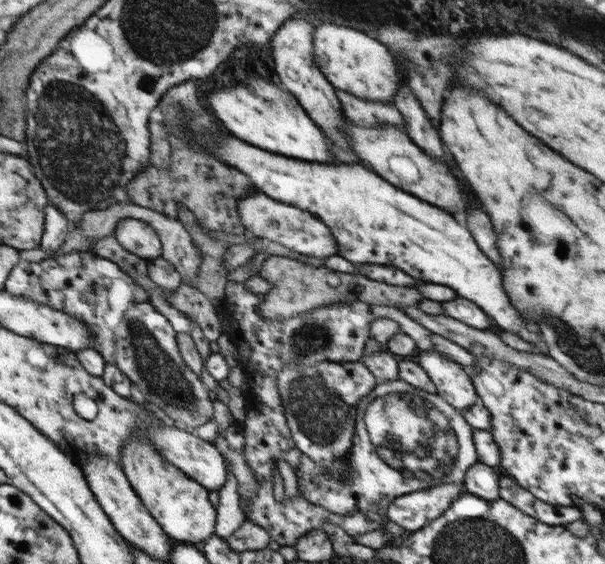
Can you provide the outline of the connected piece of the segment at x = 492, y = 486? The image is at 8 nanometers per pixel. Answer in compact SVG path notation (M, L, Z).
M475 463L466 471L465 479L461 484L467 493L492 501L498 498L498 477L493 468L483 463Z

